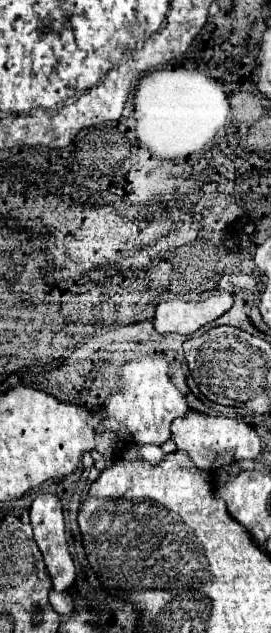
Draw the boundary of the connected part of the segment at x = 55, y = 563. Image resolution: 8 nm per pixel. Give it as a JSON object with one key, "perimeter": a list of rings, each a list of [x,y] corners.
{"perimeter":[[[38,494],[32,502],[32,508],[30,508],[30,524],[34,528],[34,540],[44,556],[54,590],[56,592],[68,590],[72,586],[76,574],[74,574],[74,562],[72,562],[70,552],[68,552],[68,544],[66,544],[66,536],[64,536],[64,516],[62,516],[60,498],[54,494]]]}

